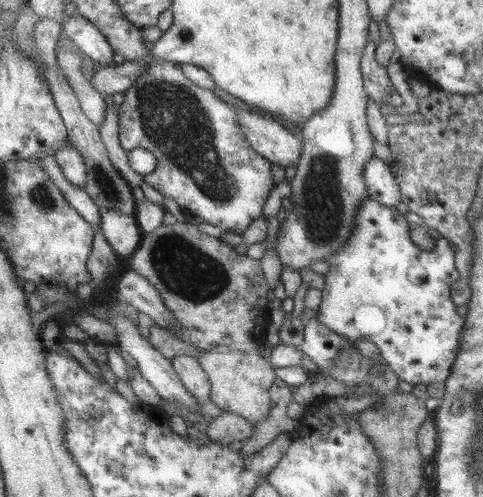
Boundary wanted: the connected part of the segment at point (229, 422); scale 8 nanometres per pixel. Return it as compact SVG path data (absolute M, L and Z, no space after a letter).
M222 412L207 425L207 436L211 442L228 446L235 440L247 441L254 432L254 424L232 412Z

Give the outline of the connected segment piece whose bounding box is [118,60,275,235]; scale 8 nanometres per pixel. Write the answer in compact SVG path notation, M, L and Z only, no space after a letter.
M152 60L148 68L138 75L136 82L125 90L124 101L118 106L119 143L126 152L145 148L157 158L157 168L143 176L164 197L176 200L181 210L192 216L200 216L203 222L241 235L261 216L264 204L275 187L271 162L258 154L238 126L236 109L216 96L210 89L198 86L183 73L174 62Z

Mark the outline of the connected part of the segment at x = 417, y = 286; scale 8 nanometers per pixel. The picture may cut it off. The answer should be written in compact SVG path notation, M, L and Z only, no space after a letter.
M371 197L367 198L358 211L355 229L347 245L343 246L332 259L326 261L330 264L330 270L324 276L325 285L324 289L321 290L321 303L317 310L316 318L332 332L336 332L336 334L340 334L340 336L354 342L360 338L371 340L380 349L383 362L398 377L399 382L408 382L408 384L412 384L415 387L416 384L429 385L434 382L444 383L448 380L461 345L461 332L464 328L465 318L458 314L456 311L457 306L450 297L450 292L452 292L450 286L452 286L453 282L459 280L460 276L455 266L455 252L450 248L449 240L446 237L440 237L432 250L424 250L412 242L410 236L411 225L397 209L382 206L377 200Z

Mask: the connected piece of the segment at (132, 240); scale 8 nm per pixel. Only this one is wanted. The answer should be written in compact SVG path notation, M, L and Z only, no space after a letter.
M99 208L101 214L101 231L105 234L109 245L120 258L134 254L140 246L143 233L134 216L126 216L119 210Z

